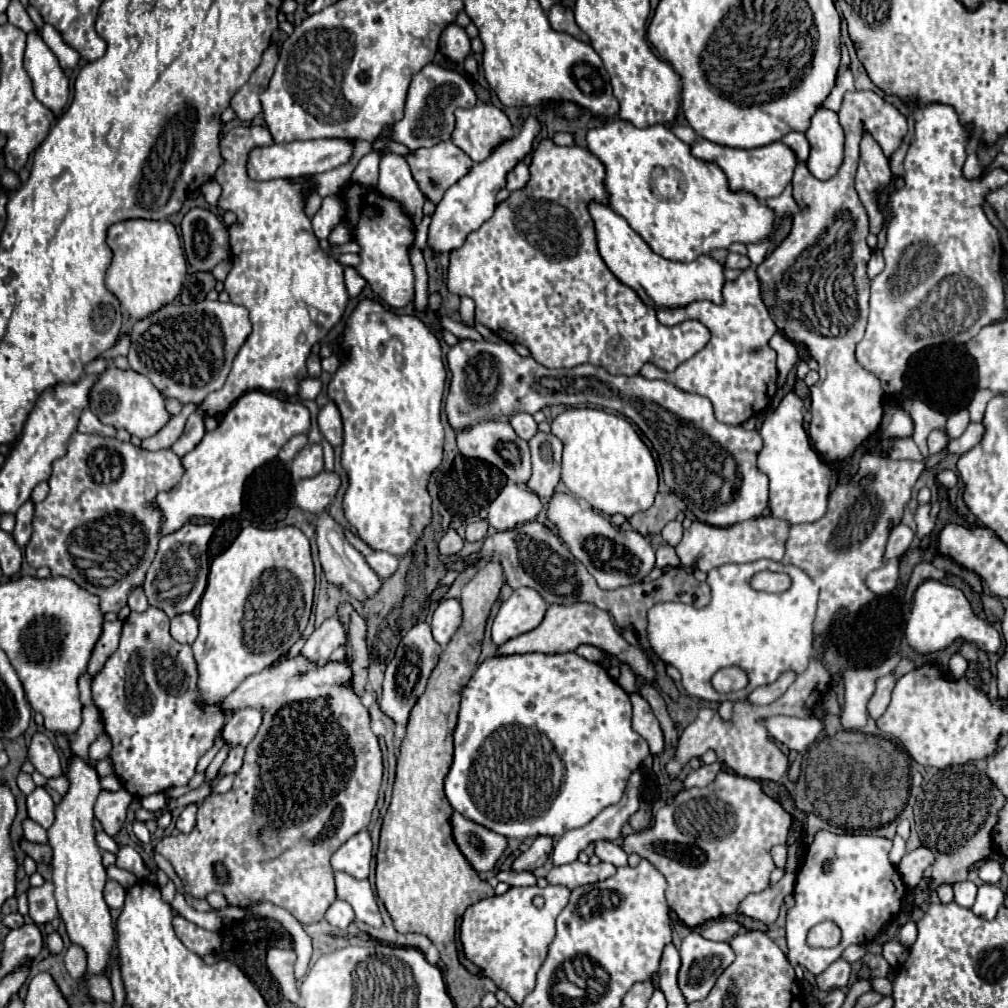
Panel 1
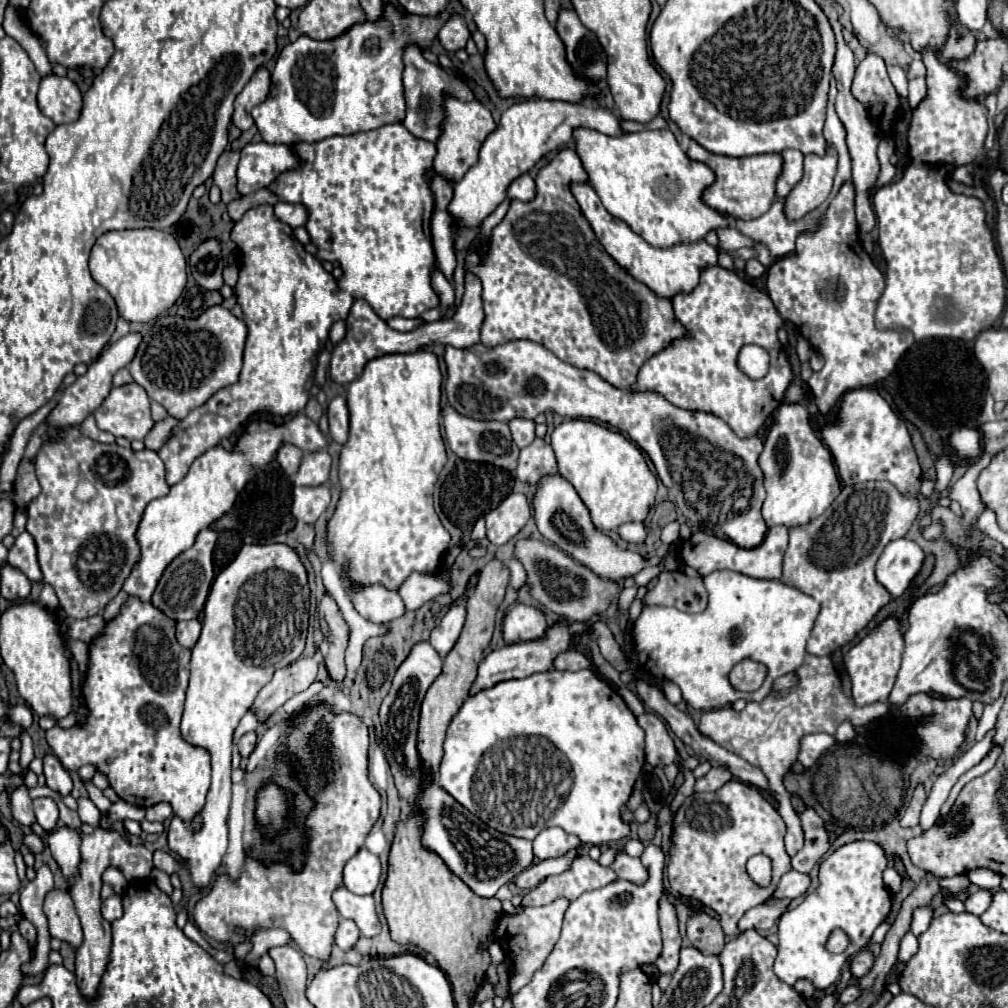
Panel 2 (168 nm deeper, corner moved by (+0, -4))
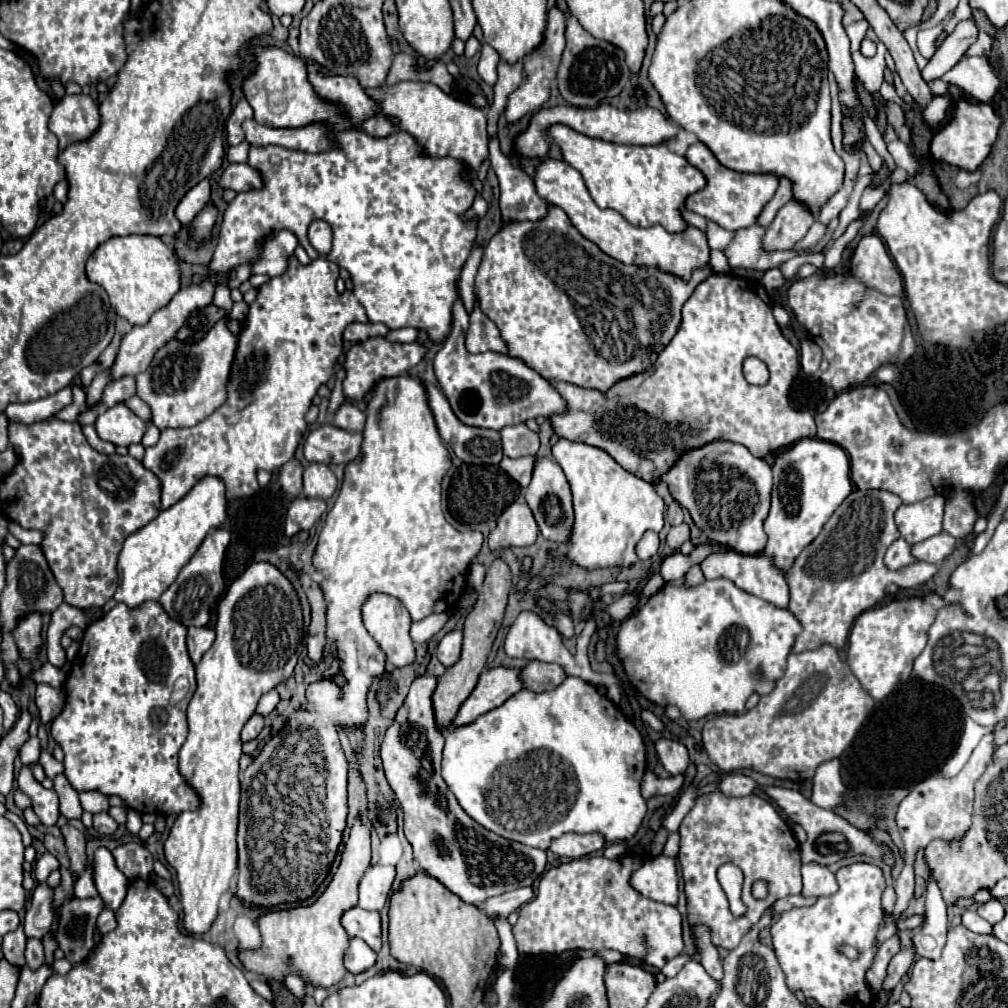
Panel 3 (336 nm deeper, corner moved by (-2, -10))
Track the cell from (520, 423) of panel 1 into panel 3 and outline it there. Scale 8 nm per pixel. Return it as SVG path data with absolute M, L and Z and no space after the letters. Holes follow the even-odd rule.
M511 425L501 429L503 439L503 453L507 457L523 457L523 455L537 455L539 449L539 435L531 431L527 425Z

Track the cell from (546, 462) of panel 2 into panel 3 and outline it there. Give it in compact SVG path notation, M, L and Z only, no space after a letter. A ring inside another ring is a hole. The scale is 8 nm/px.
M525 455L525 457L517 457L517 459L503 457L501 469L503 469L511 479L515 479L521 487L527 487L529 481L531 481L531 475L533 475L535 461L537 461L537 457L533 457L533 455Z

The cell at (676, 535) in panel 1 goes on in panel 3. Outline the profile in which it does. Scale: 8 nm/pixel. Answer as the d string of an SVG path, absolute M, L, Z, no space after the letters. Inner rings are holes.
M681 523L677 527L671 527L669 533L667 533L667 545L671 549L679 549L687 539L689 539L689 527L685 523Z

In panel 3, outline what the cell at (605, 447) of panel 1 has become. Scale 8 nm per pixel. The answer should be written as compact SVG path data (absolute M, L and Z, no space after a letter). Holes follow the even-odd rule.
M559 439L553 445L553 457L561 465L573 491L575 525L565 557L587 569L633 565L637 561L635 543L641 535L649 529L661 531L665 523L665 503L653 485L625 471L603 449L587 443Z

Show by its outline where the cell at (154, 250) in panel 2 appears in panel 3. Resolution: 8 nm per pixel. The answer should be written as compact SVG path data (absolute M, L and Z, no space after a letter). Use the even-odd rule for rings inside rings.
M153 235L111 237L109 241L101 243L93 251L93 255L87 259L87 277L93 283L99 283L107 291L109 301L113 309L117 311L117 315L125 317L131 325L145 325L149 317L153 315L153 311L157 311L159 307L165 307L173 299L173 295L177 295L177 291L181 289L181 269L179 269L179 261L173 249Z

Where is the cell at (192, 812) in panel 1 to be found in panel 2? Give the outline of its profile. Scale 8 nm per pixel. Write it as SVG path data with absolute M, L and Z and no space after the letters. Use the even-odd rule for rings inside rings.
M127 597L119 615L107 621L99 637L89 643L89 665L83 681L83 699L89 709L87 717L69 729L57 725L47 729L47 743L59 757L61 765L67 771L93 765L109 779L111 787L123 801L145 809L167 802L175 815L191 821L203 809L211 785L211 757L205 749L185 743L179 733L189 683L189 659L191 651L177 643L175 621L167 619L167 615L151 603L145 603L139 597Z

